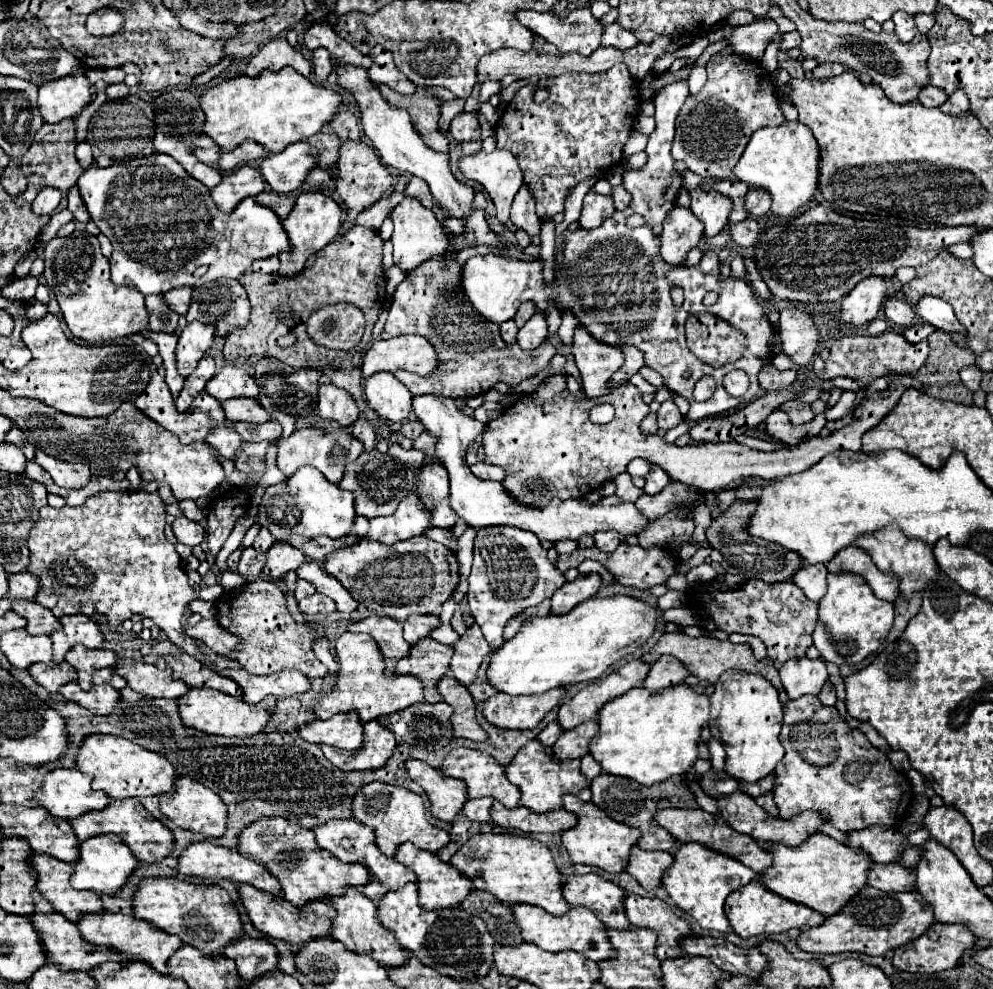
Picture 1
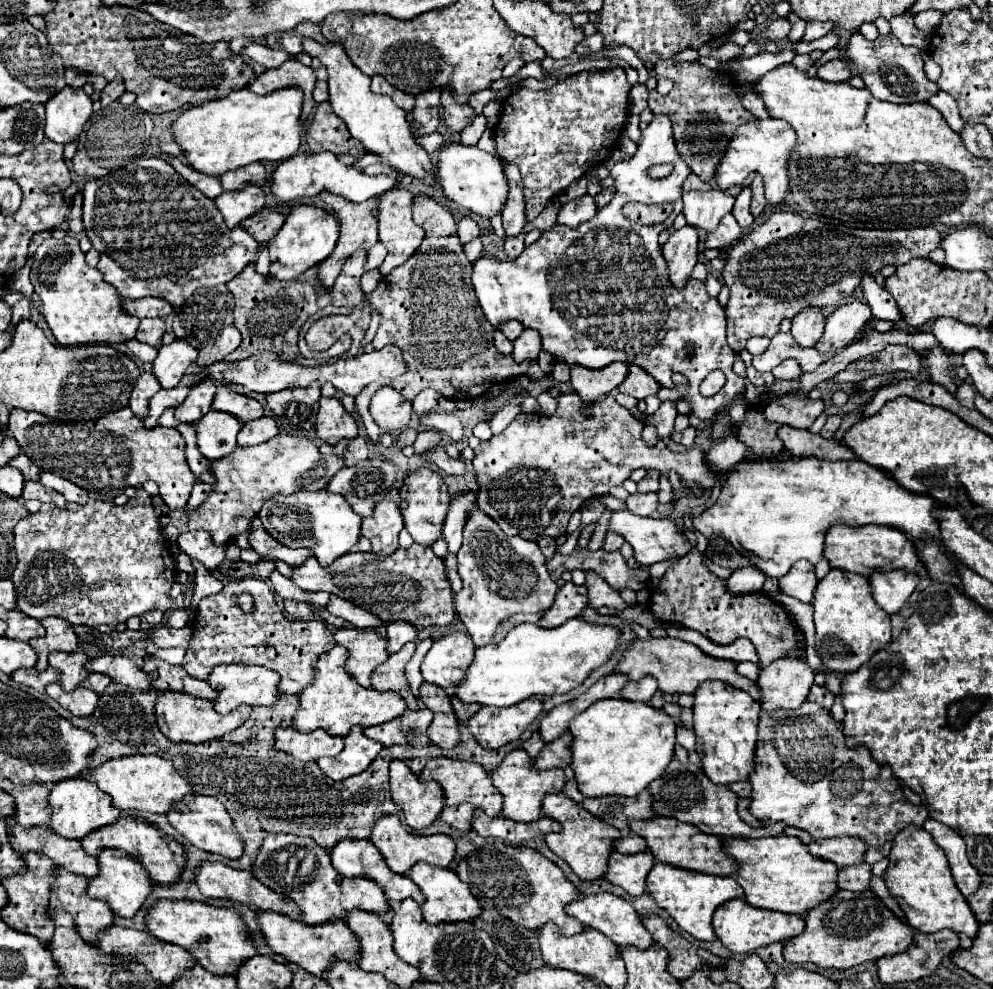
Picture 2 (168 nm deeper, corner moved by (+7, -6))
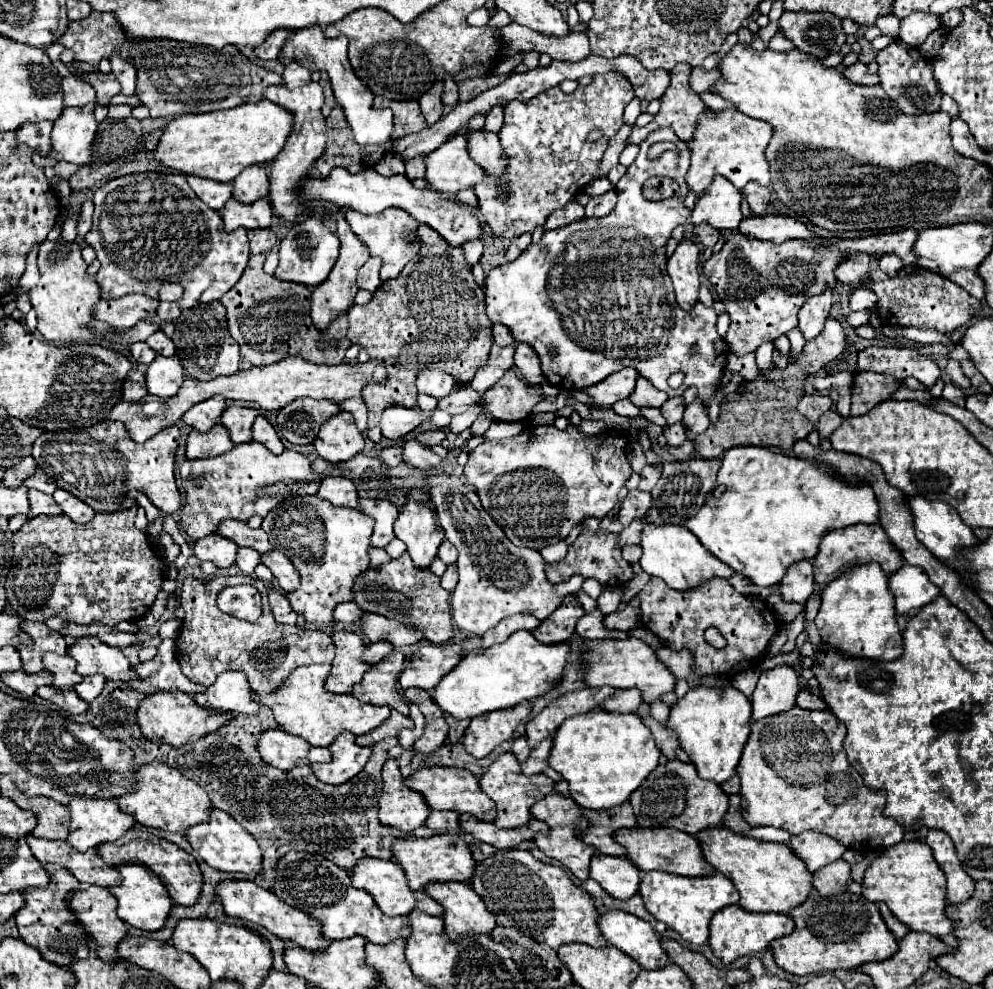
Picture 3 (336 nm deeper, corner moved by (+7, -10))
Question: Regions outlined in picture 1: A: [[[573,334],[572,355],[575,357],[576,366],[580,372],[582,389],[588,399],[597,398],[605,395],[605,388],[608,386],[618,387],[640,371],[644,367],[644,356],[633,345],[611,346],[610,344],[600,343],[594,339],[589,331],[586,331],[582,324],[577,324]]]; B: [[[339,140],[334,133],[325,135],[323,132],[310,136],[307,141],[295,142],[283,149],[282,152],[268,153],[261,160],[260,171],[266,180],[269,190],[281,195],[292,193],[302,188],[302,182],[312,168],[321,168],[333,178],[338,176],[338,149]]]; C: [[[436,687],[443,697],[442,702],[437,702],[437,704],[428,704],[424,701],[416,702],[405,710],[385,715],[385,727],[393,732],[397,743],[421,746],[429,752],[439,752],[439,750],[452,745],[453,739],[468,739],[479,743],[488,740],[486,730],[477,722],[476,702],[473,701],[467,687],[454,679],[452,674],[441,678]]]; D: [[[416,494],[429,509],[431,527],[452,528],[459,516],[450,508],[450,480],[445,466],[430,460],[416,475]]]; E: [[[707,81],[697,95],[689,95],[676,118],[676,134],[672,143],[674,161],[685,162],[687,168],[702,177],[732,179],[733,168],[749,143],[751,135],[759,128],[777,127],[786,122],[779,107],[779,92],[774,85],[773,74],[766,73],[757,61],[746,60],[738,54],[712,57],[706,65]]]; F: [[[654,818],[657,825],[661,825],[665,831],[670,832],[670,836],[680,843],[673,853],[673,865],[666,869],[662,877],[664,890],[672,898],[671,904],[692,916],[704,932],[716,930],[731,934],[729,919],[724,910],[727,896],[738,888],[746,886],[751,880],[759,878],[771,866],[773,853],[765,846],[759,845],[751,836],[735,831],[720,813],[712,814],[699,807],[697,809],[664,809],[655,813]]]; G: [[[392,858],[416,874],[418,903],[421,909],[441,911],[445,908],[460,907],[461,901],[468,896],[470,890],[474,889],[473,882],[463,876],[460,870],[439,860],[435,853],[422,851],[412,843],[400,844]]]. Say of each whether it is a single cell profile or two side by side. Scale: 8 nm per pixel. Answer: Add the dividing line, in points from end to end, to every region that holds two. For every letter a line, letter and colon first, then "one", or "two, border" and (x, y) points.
A: two, border (619, 347), (623, 356), (623, 362), (610, 376), (609, 385)
B: two, border (305, 141), (316, 151), (316, 166)
C: two, border (443, 701), (448, 703), (453, 709), (450, 721), (456, 738)
D: one
E: one
F: two, border (680, 843), (699, 842), (712, 850), (731, 855), (739, 862), (750, 867), (759, 876)
G: one

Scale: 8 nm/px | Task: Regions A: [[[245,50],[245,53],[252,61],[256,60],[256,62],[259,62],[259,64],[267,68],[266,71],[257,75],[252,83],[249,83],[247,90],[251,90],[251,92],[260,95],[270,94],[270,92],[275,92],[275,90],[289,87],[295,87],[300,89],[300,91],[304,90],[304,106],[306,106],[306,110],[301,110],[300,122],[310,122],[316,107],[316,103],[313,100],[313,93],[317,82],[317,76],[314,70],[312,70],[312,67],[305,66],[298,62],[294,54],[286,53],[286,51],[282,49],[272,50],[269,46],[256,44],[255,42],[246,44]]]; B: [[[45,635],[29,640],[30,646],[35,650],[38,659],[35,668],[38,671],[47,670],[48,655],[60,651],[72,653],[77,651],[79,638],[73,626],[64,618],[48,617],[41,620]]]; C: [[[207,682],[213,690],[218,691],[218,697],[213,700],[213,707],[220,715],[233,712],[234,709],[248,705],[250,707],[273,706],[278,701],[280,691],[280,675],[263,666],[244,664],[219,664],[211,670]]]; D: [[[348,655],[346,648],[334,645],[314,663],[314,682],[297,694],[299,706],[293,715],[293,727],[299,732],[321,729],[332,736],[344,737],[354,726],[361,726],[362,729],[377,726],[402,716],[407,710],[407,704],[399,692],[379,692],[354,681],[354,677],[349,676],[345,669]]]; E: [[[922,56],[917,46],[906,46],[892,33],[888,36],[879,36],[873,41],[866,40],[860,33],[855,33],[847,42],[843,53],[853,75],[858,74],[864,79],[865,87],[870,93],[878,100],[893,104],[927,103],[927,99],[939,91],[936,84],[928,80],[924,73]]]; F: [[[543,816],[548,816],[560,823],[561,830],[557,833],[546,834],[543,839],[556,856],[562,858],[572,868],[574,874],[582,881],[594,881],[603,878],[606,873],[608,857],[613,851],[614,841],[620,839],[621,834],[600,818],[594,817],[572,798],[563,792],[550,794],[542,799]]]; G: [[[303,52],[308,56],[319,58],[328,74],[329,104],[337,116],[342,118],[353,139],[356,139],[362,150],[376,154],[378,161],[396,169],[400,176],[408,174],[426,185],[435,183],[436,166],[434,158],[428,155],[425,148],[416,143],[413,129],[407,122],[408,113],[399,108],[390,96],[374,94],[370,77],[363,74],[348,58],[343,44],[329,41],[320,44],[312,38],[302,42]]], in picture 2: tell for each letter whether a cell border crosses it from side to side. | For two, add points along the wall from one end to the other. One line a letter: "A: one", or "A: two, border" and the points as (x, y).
A: two, border (295, 59), (289, 59), (275, 68), (267, 69)
B: one
C: one
D: one
E: one
F: one
G: one

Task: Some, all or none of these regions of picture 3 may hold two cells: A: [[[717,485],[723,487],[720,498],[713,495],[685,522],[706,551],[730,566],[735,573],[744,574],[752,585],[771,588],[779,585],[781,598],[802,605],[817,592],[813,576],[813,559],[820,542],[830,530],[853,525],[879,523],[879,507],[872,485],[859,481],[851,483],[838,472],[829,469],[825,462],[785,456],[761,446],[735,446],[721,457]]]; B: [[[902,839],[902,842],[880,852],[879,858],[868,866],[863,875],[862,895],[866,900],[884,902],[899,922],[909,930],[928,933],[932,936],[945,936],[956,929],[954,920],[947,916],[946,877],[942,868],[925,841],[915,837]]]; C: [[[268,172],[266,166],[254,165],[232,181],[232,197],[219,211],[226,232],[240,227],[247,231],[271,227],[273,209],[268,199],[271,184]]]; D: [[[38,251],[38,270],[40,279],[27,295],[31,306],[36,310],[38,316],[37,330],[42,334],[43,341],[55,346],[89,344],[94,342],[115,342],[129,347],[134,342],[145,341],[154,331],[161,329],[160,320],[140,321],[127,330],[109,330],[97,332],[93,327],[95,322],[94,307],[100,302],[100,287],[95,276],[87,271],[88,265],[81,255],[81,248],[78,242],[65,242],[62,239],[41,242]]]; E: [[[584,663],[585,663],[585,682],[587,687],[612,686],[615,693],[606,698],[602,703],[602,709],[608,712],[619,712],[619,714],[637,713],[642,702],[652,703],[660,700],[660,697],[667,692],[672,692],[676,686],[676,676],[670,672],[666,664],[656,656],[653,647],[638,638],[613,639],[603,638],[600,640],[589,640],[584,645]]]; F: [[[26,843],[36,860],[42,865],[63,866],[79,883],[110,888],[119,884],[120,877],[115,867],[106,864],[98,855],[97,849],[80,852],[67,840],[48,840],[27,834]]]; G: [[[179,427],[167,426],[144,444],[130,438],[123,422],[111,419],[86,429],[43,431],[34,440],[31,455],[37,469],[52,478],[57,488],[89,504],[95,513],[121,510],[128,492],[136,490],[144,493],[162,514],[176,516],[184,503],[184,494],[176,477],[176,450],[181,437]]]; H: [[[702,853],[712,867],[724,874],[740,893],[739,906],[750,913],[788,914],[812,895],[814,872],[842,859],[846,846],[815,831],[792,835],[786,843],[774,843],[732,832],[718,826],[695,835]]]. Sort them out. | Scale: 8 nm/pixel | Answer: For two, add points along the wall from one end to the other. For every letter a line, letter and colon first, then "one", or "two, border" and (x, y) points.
A: two, border (811, 562), (807, 559), (796, 561), (785, 572), (778, 582), (779, 584)
B: one
C: two, border (232, 197), (244, 203), (249, 203), (259, 197), (265, 196), (267, 198)
D: one
E: two, border (615, 689), (637, 687), (641, 691), (643, 701)
F: one
G: one
H: two, border (786, 845), (801, 859), (812, 873)

